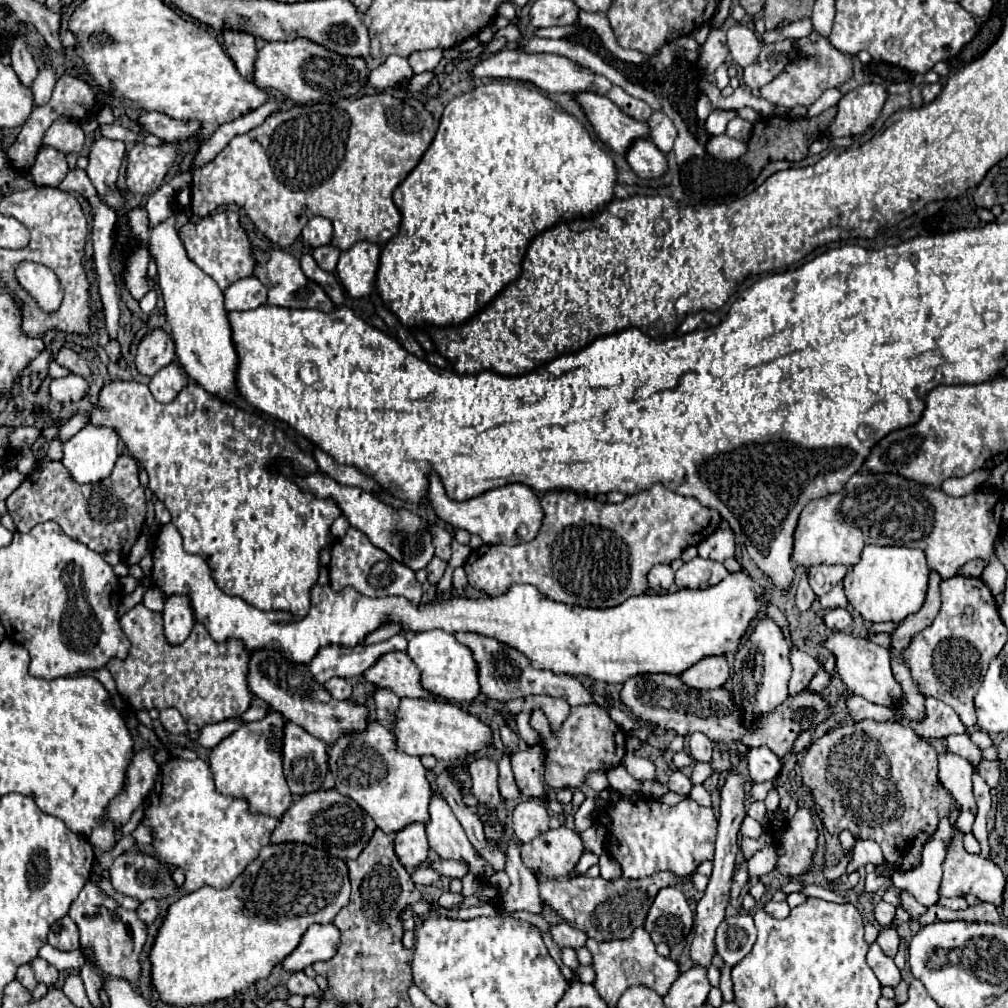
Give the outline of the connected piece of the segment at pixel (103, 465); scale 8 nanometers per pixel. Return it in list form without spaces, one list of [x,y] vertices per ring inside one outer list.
[[[84,426],[64,444],[64,466],[76,482],[100,482],[118,458],[118,434],[110,426]]]

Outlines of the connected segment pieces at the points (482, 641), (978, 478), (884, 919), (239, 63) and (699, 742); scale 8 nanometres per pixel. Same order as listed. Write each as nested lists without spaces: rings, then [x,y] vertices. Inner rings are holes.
[[[456,632],[454,638],[468,646],[476,666],[478,666],[478,682],[480,682],[480,692],[486,698],[492,700],[500,700],[500,702],[510,702],[516,698],[524,698],[530,694],[548,694],[554,698],[562,698],[566,700],[570,706],[580,706],[580,704],[596,704],[594,696],[590,694],[590,690],[586,690],[574,676],[566,676],[566,674],[554,674],[550,670],[538,670],[532,666],[532,662],[516,648],[484,636],[484,634],[476,634],[476,632]]]
[[[976,470],[964,478],[948,478],[942,484],[942,490],[950,496],[966,496],[970,492],[974,492],[986,478],[988,478],[988,470]]]
[[[880,900],[880,902],[874,906],[876,922],[878,922],[882,928],[886,928],[886,926],[890,926],[890,924],[892,924],[894,914],[896,914],[896,908],[894,908],[894,906],[890,906],[890,904],[886,904],[884,900]]]
[[[226,30],[226,32],[224,32],[224,46],[226,46],[226,52],[228,52],[228,56],[232,58],[234,66],[236,66],[238,72],[242,74],[242,78],[252,80],[254,58],[256,58],[254,38],[252,38],[250,34]]]
[[[690,734],[688,736],[688,746],[690,746],[690,756],[696,762],[710,762],[712,758],[712,740],[708,740],[704,734]]]

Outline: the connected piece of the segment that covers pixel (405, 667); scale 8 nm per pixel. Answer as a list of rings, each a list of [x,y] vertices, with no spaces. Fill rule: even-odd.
[[[386,652],[374,666],[370,666],[362,678],[376,688],[388,688],[400,698],[428,698],[434,700],[430,692],[422,690],[418,682],[418,668],[410,662],[406,652]]]

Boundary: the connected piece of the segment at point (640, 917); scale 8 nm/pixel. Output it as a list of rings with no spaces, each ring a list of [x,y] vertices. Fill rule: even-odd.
[[[658,872],[650,878],[640,880],[604,880],[604,878],[588,878],[588,876],[576,876],[568,880],[548,880],[540,884],[540,898],[544,900],[544,906],[556,912],[562,920],[566,920],[570,926],[580,928],[588,934],[588,938],[594,938],[598,942],[606,940],[618,940],[628,938],[634,928],[640,928],[644,924],[644,918],[650,910],[650,904],[654,902],[654,896],[664,886],[676,886],[682,882],[690,882],[692,876],[676,876],[670,872]]]

